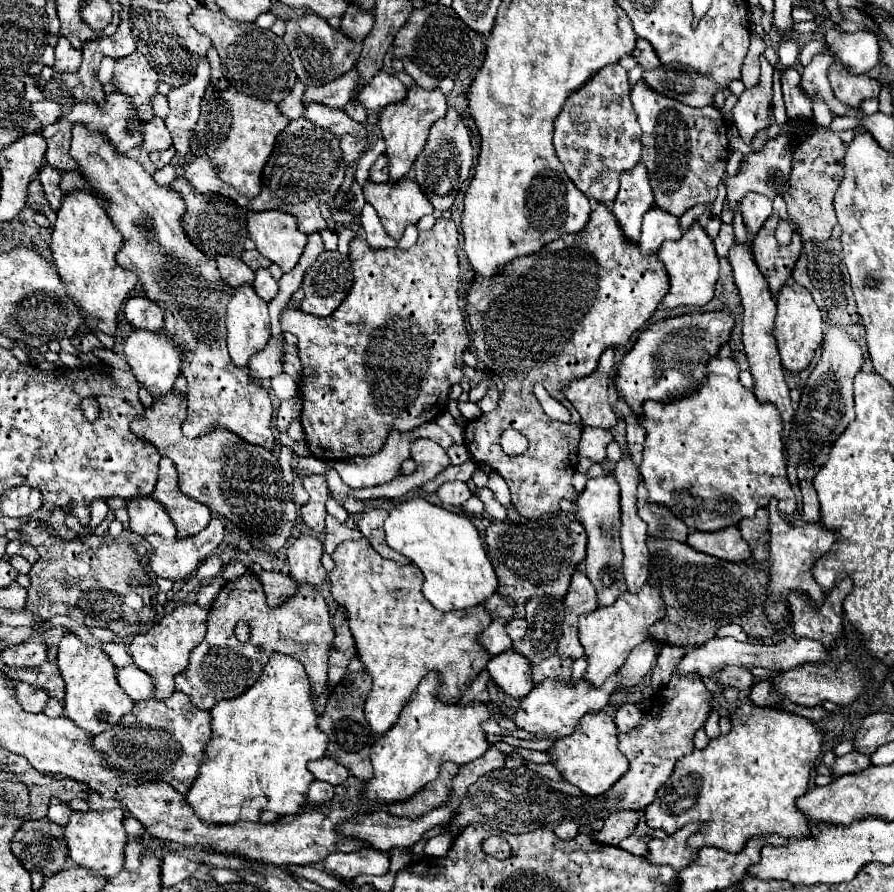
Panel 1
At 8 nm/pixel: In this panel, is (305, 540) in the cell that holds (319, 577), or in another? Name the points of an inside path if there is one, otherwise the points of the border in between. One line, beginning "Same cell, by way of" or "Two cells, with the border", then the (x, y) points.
Same cell, by way of (315, 574)

